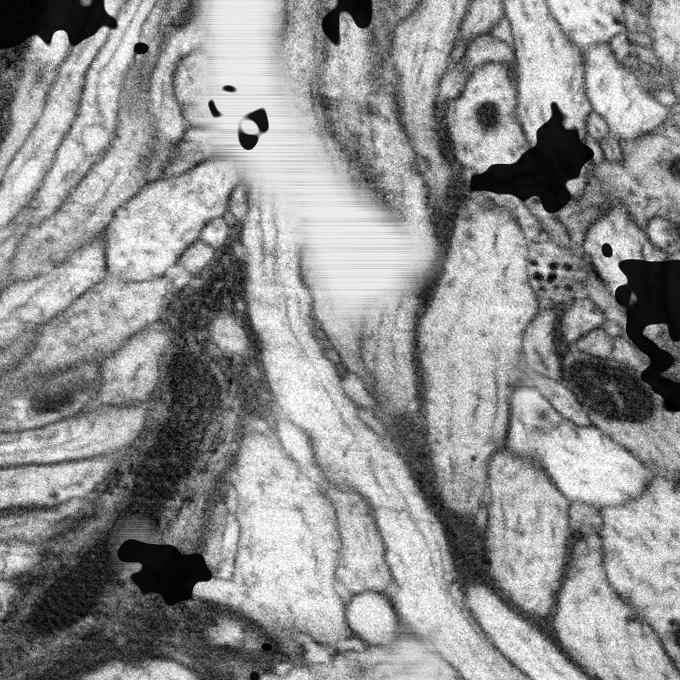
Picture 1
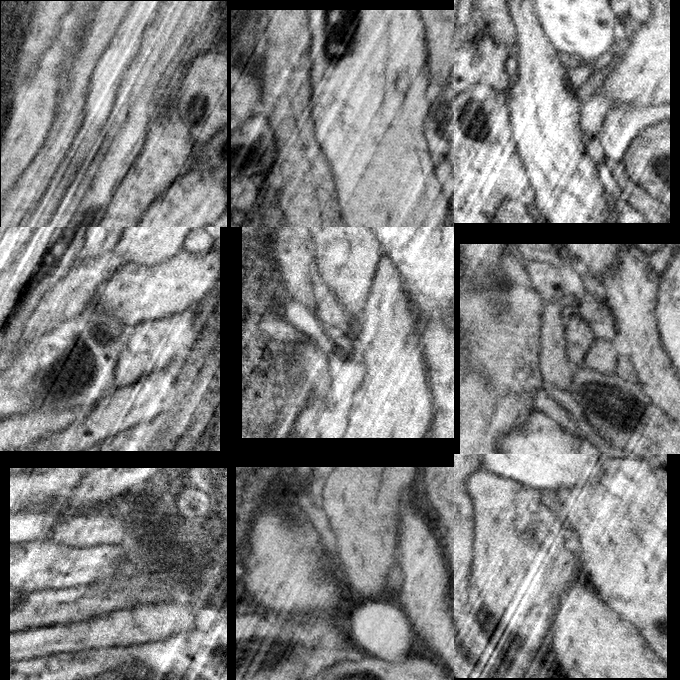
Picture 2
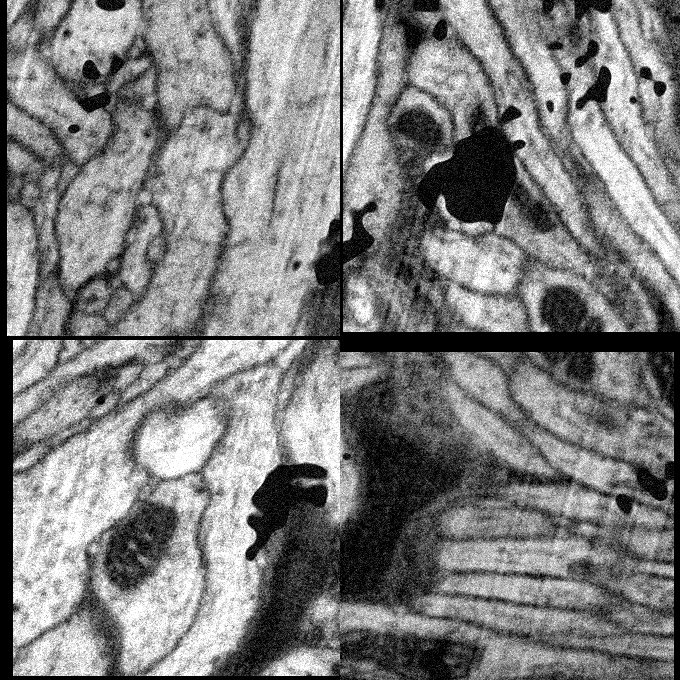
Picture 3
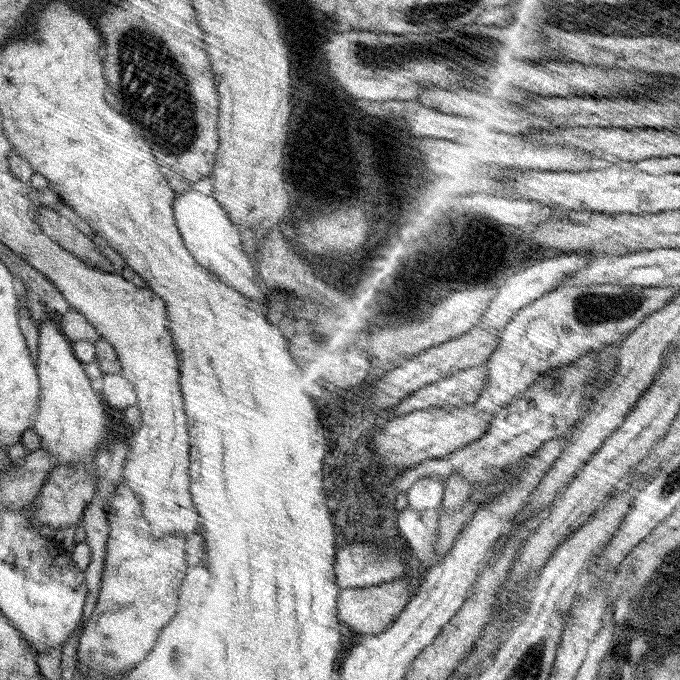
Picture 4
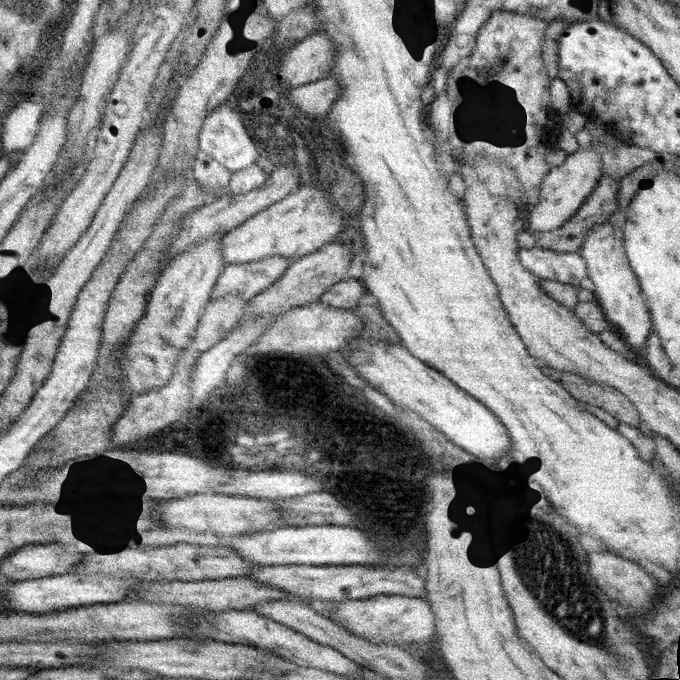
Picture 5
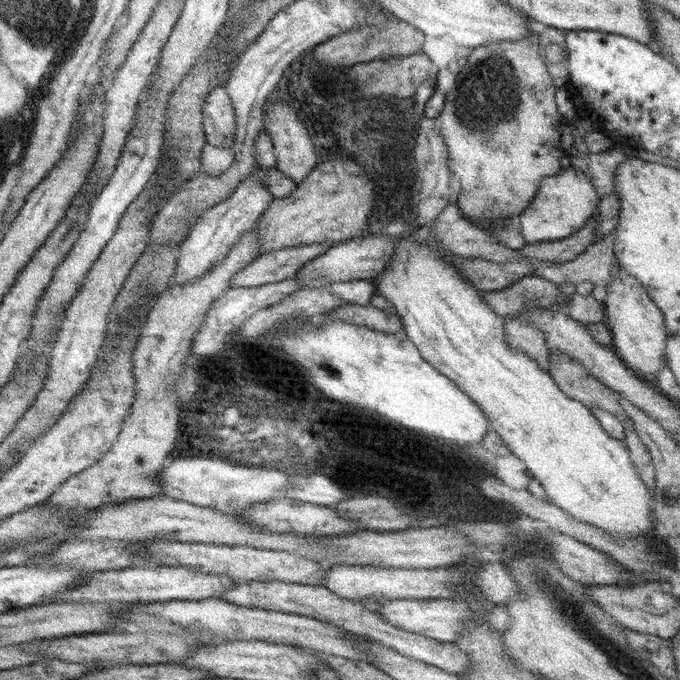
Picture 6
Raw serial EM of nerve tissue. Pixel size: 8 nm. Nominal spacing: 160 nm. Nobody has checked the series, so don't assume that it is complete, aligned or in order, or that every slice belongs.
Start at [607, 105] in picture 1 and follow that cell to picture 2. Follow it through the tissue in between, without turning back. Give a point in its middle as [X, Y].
[624, 123]

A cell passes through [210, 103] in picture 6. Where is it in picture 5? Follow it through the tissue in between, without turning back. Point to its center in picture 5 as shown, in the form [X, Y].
[223, 137]

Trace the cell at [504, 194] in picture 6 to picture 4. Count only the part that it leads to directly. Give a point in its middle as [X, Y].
[141, 574]

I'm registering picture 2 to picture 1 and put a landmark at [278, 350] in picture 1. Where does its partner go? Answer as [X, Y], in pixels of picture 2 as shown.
[293, 334]

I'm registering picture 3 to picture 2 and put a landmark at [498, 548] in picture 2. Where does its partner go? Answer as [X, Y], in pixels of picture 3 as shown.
[180, 546]

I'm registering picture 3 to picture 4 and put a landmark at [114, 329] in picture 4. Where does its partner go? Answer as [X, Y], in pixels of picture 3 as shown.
[124, 322]

